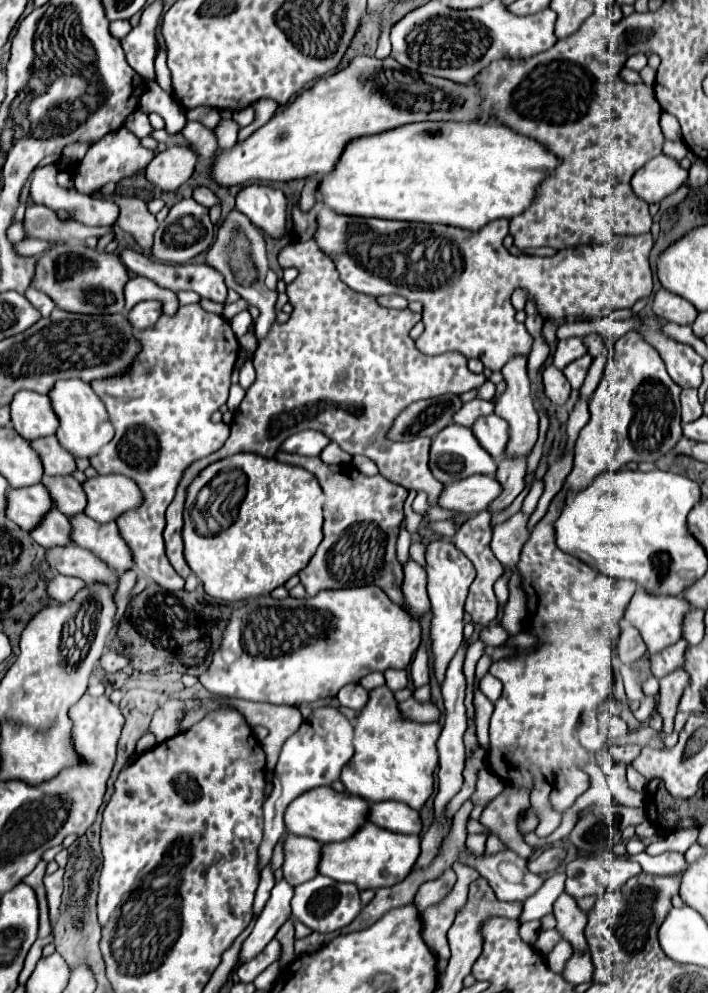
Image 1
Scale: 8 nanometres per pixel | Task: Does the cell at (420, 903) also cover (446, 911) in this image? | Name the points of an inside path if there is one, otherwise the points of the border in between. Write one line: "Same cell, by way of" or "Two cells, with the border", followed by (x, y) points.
Two cells, with the border (421, 914), (428, 907), (442, 902), (443, 898), (450, 894), (451, 888), (454, 888), (455, 885)

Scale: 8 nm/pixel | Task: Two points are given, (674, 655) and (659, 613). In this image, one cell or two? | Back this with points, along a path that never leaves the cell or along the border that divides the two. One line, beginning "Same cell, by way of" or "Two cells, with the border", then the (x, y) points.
Two cells, with the border (648, 655), (660, 653), (666, 647), (670, 647), (670, 645), (683, 640)

